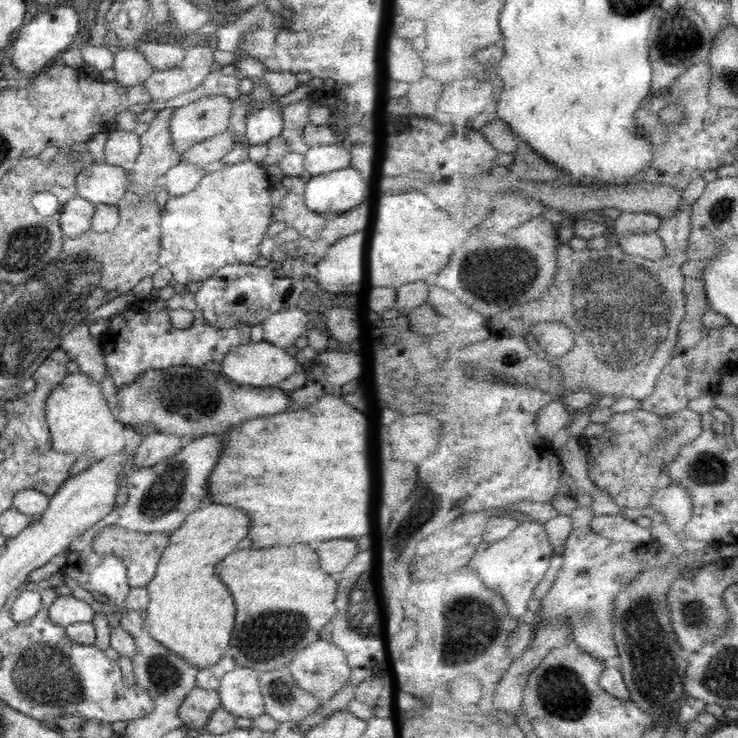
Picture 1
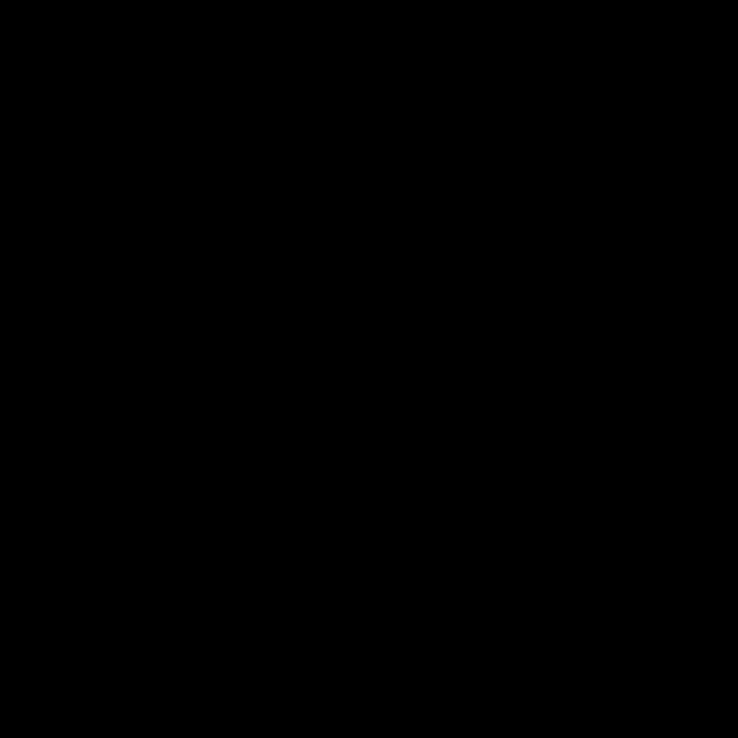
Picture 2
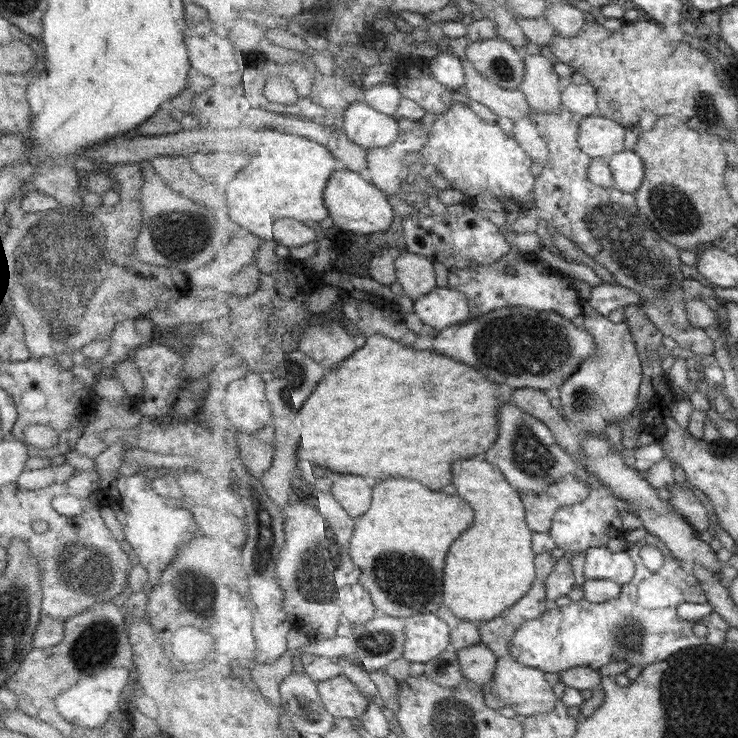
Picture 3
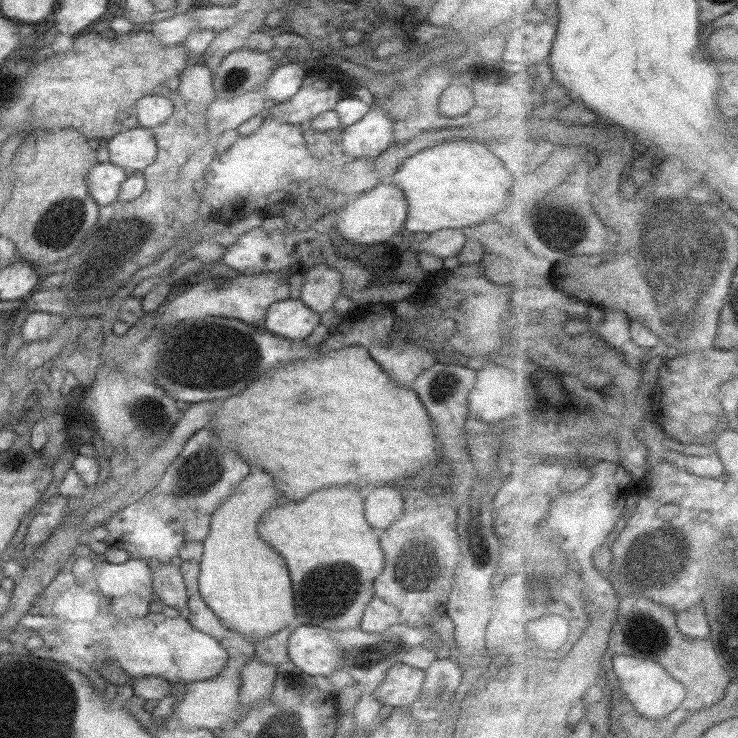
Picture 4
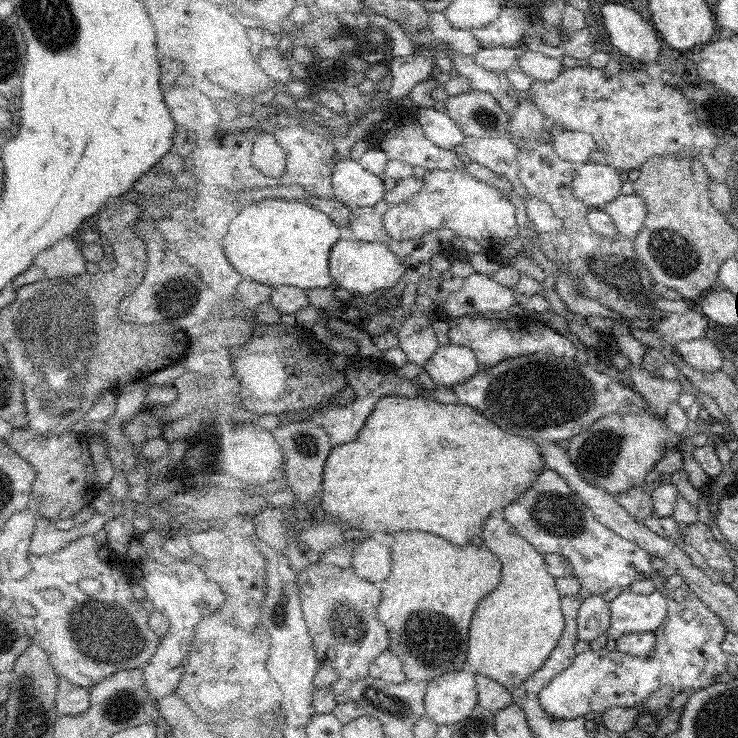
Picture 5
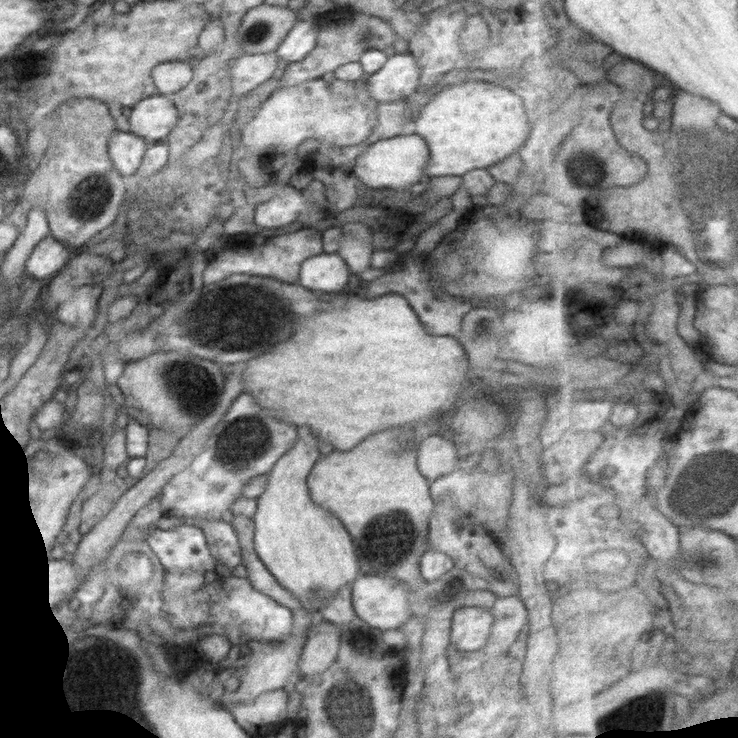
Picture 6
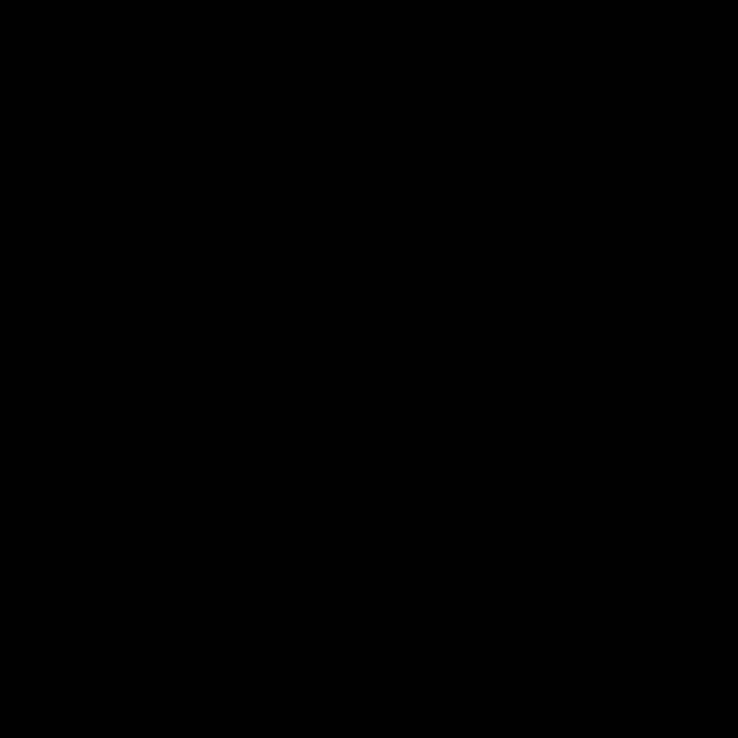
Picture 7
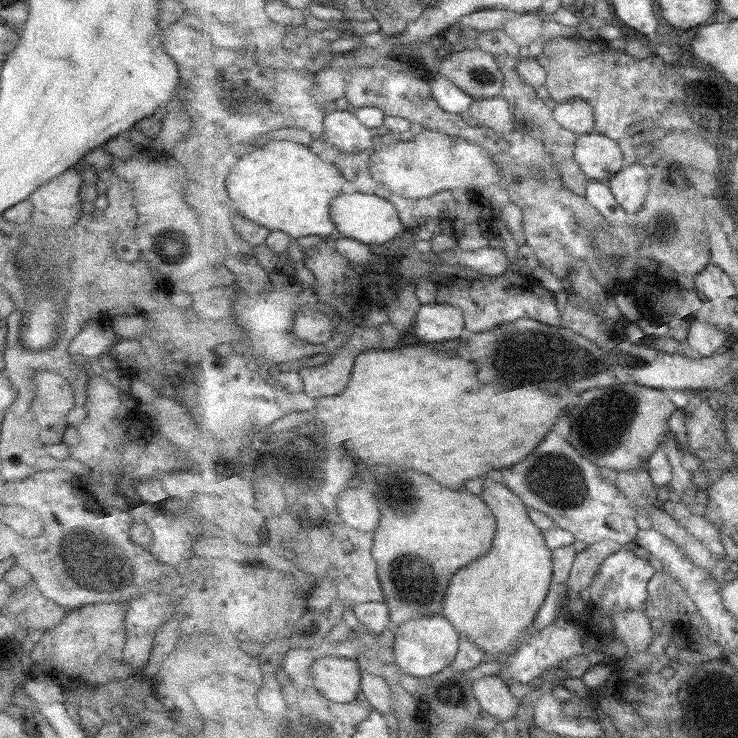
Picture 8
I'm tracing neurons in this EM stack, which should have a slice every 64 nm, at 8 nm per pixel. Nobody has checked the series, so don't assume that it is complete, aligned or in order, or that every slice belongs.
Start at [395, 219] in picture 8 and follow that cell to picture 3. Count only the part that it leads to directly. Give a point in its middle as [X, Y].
[355, 203]

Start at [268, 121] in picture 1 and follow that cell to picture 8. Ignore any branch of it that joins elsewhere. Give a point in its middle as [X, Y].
[451, 97]

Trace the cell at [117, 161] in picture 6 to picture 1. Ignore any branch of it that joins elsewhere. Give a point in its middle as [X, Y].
[75, 218]

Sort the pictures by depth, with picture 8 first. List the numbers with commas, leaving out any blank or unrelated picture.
8, 6, 5, 4, 3, 1

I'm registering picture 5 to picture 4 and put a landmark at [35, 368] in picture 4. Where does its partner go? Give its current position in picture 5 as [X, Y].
[709, 394]

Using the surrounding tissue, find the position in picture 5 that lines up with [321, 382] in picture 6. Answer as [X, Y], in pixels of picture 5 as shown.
[472, 471]

